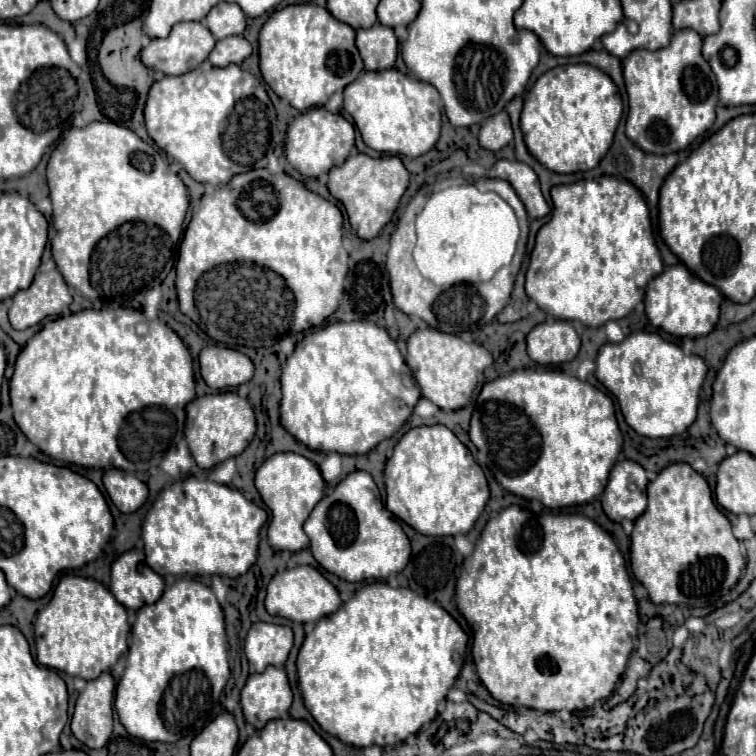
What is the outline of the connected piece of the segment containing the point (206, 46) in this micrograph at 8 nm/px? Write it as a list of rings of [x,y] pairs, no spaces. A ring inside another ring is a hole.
[[[179,22],[179,24],[175,24],[175,28],[171,30],[171,34],[167,38],[151,40],[149,46],[141,50],[141,62],[147,68],[163,72],[165,76],[181,76],[189,70],[199,68],[199,64],[207,60],[213,46],[215,46],[215,38],[211,36],[211,32],[205,24],[201,24],[201,22]]]

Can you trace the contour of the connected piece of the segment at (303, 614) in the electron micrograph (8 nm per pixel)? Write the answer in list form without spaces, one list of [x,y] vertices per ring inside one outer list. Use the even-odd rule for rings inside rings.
[[[295,566],[291,570],[285,570],[283,574],[275,574],[267,584],[265,610],[271,616],[281,616],[305,624],[305,622],[317,622],[323,616],[333,614],[339,606],[341,606],[341,598],[335,586],[313,566]]]

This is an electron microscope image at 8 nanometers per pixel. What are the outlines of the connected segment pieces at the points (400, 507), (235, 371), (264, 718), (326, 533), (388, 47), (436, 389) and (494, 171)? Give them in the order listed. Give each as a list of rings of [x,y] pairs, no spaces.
[[[445,426],[411,428],[385,466],[387,510],[425,536],[467,534],[489,500],[489,486],[471,452]]]
[[[209,344],[199,354],[199,370],[209,388],[227,390],[251,380],[253,362],[237,350]]]
[[[267,668],[263,674],[251,674],[241,690],[245,722],[255,730],[269,720],[285,718],[291,708],[291,688],[283,668]]]
[[[351,472],[345,480],[341,480],[323,500],[313,508],[311,516],[305,522],[305,532],[311,540],[313,558],[331,574],[347,582],[363,582],[363,580],[385,580],[391,574],[399,574],[411,556],[409,538],[405,536],[399,522],[385,510],[381,502],[381,494],[377,484],[373,482],[369,472]]]
[[[375,24],[371,28],[357,30],[355,44],[365,62],[365,70],[385,70],[393,68],[399,52],[397,38],[391,28]]]
[[[433,328],[415,330],[407,340],[407,366],[413,372],[415,382],[421,388],[421,396],[437,404],[441,410],[451,412],[465,408],[471,400],[471,394],[483,376],[483,370],[493,364],[491,354],[475,342],[463,342],[455,334],[445,334]]]
[[[497,160],[493,164],[493,168],[489,170],[489,178],[507,180],[515,188],[521,202],[525,204],[531,220],[543,218],[549,214],[549,206],[547,206],[547,202],[541,194],[541,188],[539,188],[539,178],[531,166],[517,162],[517,160],[513,160],[513,162]]]

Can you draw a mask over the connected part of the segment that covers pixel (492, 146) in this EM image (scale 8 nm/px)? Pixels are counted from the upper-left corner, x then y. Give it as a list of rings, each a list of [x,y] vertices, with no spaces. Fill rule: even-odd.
[[[505,110],[487,118],[485,124],[481,126],[479,144],[485,150],[497,152],[497,150],[505,148],[511,140],[513,140],[513,130],[511,130],[511,122],[509,122],[509,116]]]

